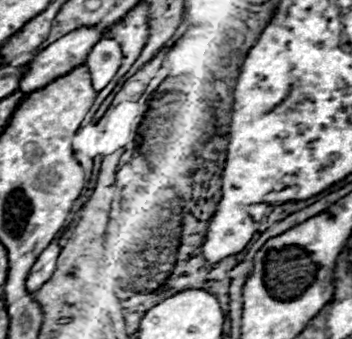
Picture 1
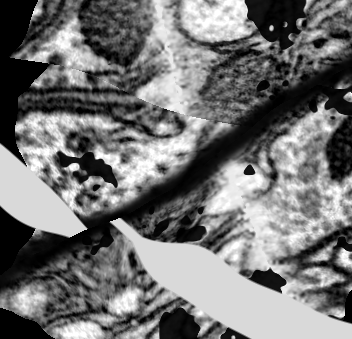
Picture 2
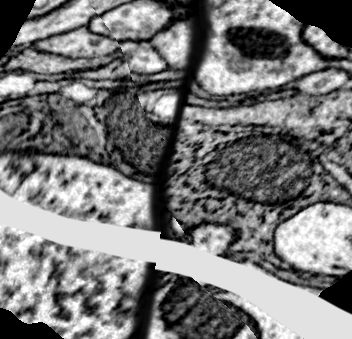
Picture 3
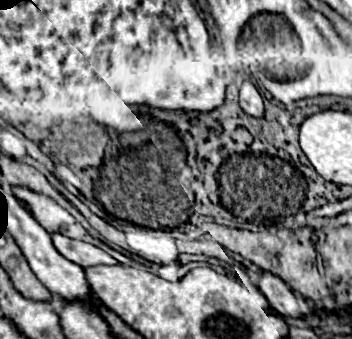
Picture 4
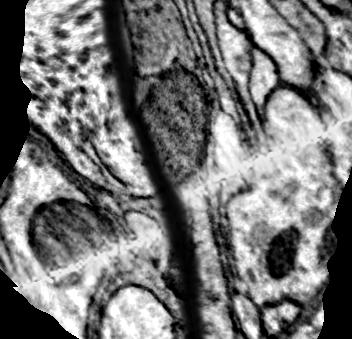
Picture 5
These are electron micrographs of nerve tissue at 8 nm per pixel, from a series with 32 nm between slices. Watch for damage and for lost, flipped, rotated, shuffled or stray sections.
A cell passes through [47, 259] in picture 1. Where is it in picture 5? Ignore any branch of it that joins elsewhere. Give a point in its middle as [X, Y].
[243, 307]

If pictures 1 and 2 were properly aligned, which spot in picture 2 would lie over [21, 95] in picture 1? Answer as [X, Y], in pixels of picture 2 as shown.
[305, 259]

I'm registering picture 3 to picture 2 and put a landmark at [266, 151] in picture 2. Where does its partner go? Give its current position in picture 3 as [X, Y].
[203, 92]

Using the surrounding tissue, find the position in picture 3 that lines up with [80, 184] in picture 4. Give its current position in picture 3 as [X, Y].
[93, 93]

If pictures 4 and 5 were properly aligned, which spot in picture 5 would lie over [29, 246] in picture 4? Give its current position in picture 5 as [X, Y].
[276, 29]

